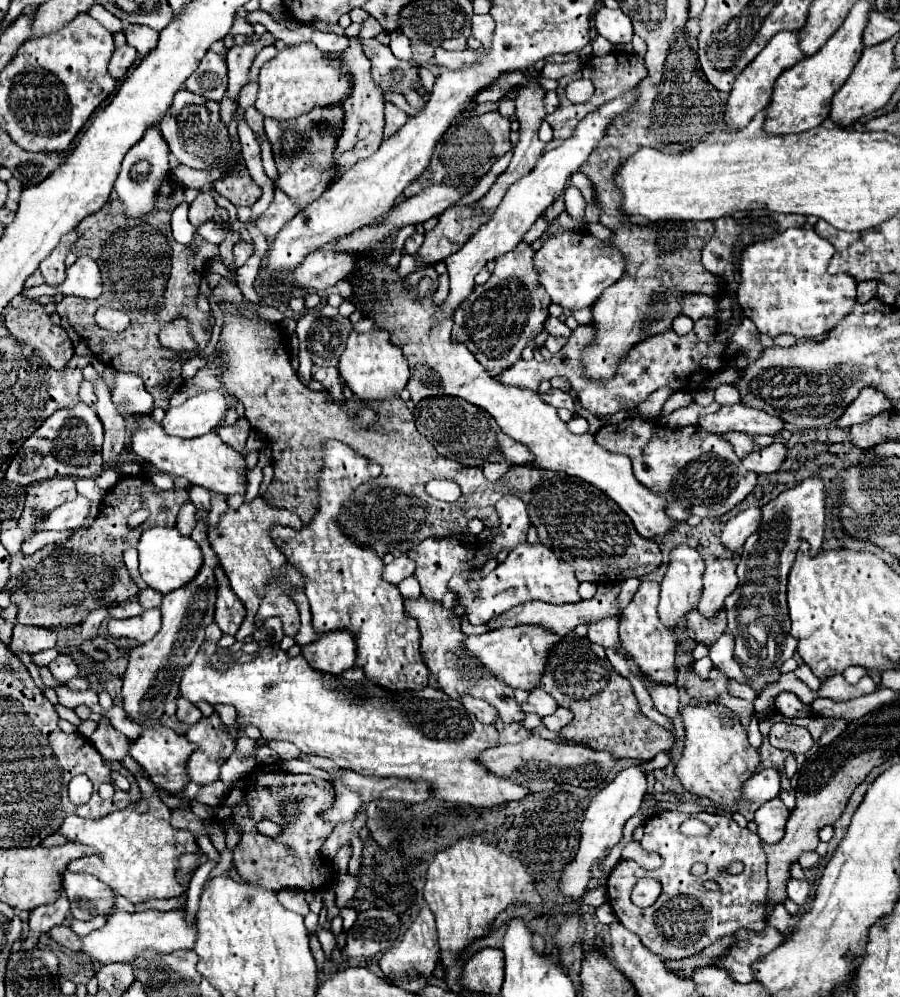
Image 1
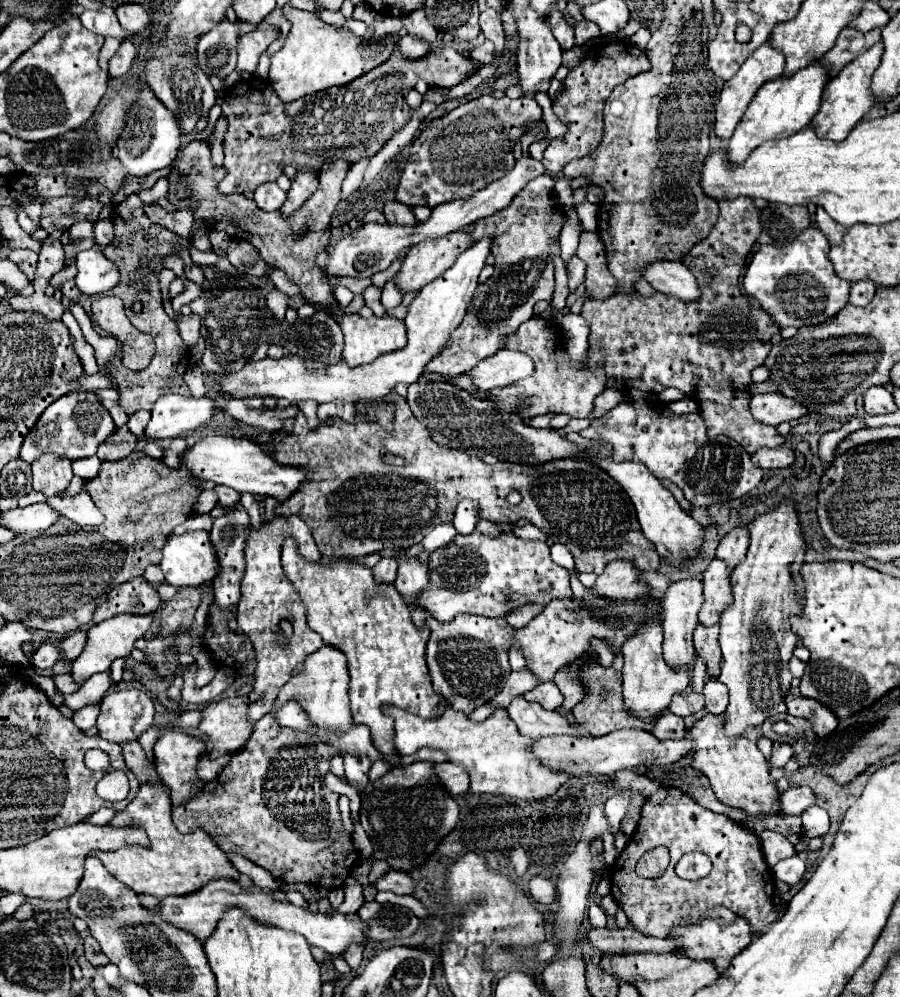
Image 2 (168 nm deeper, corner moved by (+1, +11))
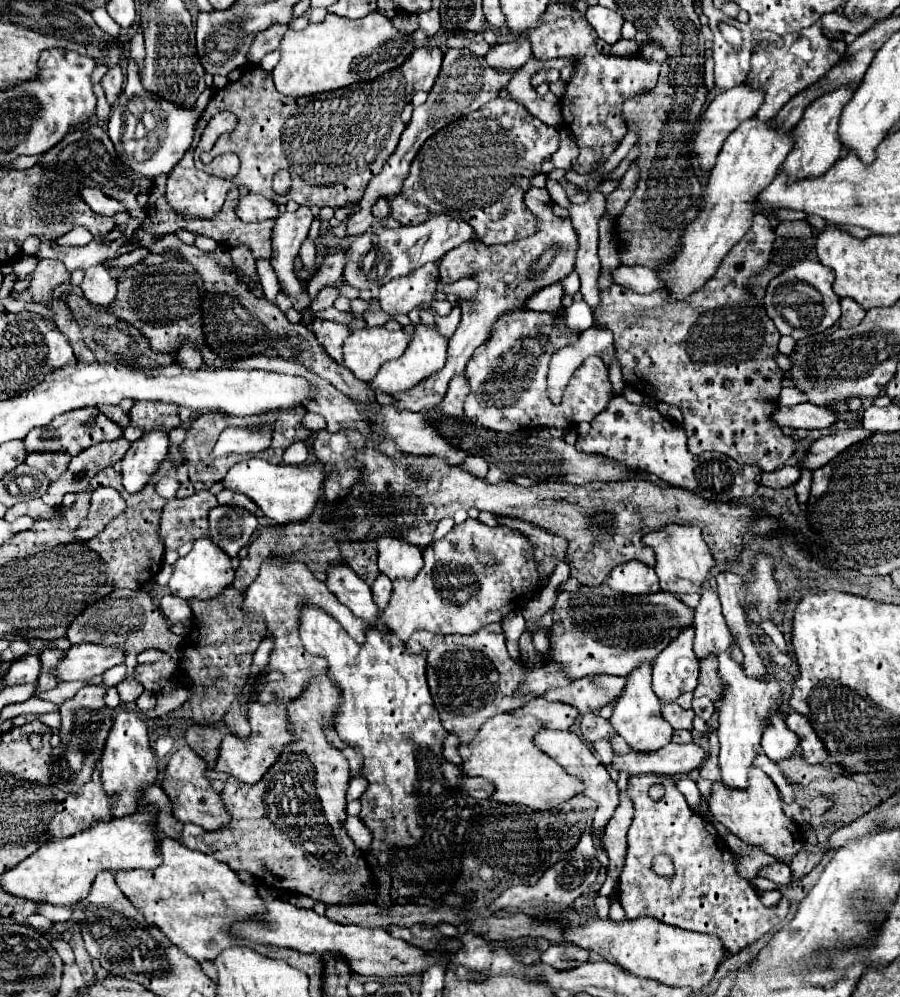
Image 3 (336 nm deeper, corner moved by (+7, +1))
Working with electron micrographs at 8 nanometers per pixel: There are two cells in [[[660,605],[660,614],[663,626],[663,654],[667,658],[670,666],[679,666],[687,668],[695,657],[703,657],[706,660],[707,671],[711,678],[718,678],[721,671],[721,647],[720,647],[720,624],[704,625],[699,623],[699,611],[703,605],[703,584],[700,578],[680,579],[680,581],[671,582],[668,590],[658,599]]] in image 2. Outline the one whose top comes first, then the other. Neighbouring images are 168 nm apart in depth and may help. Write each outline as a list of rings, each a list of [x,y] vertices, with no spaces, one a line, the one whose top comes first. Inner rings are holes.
[[[700,578],[680,579],[671,582],[668,590],[658,599],[663,626],[663,654],[670,666],[687,668],[697,656],[693,634],[699,623],[699,611],[703,605],[703,584]]]
[[[698,623],[693,634],[693,645],[697,656],[706,660],[707,671],[711,678],[718,678],[721,671],[720,624],[704,625]]]

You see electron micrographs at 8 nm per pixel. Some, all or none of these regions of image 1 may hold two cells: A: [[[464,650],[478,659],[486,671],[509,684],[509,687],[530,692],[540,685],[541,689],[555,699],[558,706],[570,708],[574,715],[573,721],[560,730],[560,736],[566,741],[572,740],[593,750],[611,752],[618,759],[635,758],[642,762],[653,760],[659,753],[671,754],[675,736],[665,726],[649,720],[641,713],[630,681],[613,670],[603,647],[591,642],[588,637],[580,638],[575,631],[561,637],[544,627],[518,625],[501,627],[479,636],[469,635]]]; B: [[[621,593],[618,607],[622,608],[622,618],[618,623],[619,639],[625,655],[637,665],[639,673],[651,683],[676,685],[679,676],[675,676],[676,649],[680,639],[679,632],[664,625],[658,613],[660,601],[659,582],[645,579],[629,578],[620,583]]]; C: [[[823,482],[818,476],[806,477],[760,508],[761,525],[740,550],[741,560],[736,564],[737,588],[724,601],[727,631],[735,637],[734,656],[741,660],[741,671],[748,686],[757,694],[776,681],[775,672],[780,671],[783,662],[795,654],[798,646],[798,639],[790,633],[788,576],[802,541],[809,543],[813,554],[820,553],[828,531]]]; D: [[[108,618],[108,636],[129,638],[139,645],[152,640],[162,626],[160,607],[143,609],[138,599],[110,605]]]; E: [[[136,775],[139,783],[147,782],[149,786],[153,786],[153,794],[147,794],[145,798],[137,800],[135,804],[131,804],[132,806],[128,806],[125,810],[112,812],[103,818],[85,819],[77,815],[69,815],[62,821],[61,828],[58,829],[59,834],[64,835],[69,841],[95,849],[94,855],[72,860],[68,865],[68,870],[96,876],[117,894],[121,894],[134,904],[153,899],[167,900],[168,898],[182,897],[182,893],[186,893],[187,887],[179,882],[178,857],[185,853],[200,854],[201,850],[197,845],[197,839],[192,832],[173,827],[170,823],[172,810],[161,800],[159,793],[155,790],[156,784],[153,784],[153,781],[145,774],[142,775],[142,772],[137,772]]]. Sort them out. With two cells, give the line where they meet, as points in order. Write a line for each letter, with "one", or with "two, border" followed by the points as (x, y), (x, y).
A: two, border (563, 637), (553, 647), (546, 659), (546, 664), (539, 680), (540, 684)
B: two, border (642, 579), (634, 595), (622, 609)
C: one
D: two, border (144, 610), (132, 617), (111, 619)
E: one

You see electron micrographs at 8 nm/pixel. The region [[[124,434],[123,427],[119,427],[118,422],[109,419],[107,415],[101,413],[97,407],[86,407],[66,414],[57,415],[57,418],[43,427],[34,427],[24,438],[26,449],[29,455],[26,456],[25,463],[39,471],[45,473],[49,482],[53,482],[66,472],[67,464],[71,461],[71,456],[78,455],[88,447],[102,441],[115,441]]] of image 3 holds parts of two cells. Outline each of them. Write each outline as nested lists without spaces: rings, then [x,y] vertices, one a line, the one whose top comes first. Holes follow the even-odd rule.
[[[86,407],[66,414],[57,415],[57,418],[43,427],[34,427],[24,438],[26,449],[31,451],[47,452],[68,452],[71,456],[78,455],[88,447],[102,441],[115,441],[124,434],[123,427],[119,427],[118,422],[109,419],[107,415],[101,413],[97,407]]]
[[[31,451],[26,456],[25,463],[45,473],[49,482],[53,482],[66,472],[71,461],[68,452]]]

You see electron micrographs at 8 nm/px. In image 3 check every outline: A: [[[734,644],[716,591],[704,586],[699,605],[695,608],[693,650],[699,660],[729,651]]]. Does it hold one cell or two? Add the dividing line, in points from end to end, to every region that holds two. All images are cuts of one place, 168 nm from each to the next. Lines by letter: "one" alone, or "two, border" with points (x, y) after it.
A: one

